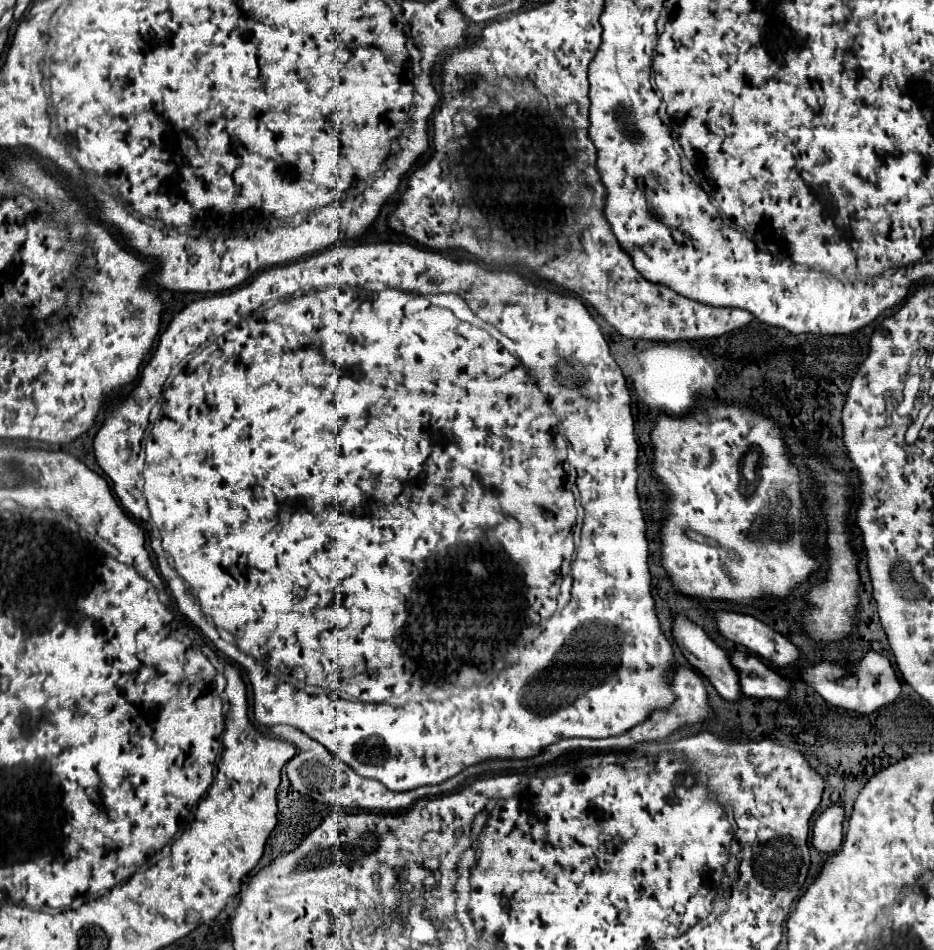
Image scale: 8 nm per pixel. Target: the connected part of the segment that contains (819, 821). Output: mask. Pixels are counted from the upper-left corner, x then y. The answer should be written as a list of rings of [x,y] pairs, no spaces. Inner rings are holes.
[[[834,802],[828,806],[814,822],[812,844],[826,854],[832,854],[842,844],[842,822],[844,822],[844,804]]]

